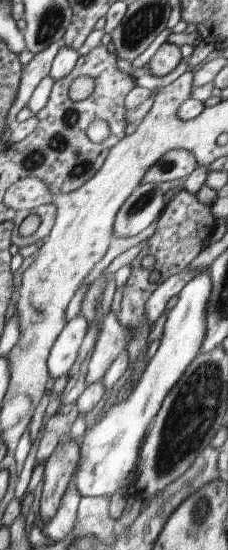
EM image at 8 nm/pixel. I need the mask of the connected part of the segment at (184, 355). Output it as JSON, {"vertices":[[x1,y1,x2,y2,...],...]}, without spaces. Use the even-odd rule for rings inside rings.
{"vertices":[[200,272,178,292,176,304,166,314,158,348,132,390,120,402,114,401,98,422,84,430,79,445,78,465,73,472,74,486,81,497,108,497,133,478,146,428,150,427,166,394,200,353,206,332,206,302,210,298,211,288,209,272]]}

